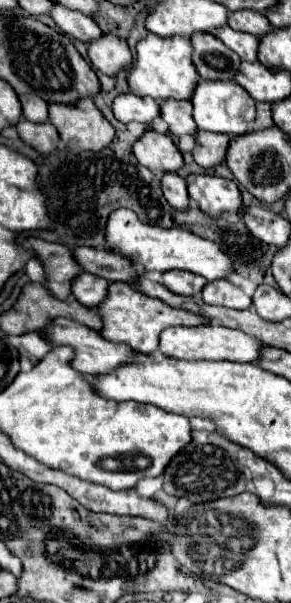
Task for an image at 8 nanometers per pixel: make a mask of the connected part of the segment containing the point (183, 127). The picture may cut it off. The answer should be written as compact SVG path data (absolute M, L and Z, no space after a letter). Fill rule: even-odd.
M164 100L160 110L162 110L162 118L170 128L170 134L196 136L198 128L196 128L196 122L192 120L192 104L188 100Z

